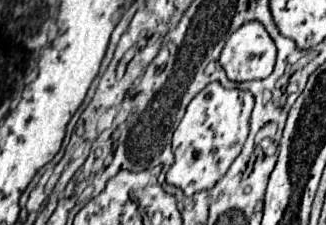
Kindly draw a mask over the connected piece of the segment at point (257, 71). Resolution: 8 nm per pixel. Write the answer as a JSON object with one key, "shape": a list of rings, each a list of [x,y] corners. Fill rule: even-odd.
{"shape":[[[247,22],[231,34],[223,52],[221,66],[233,82],[267,78],[275,64],[275,44],[259,22]]]}

